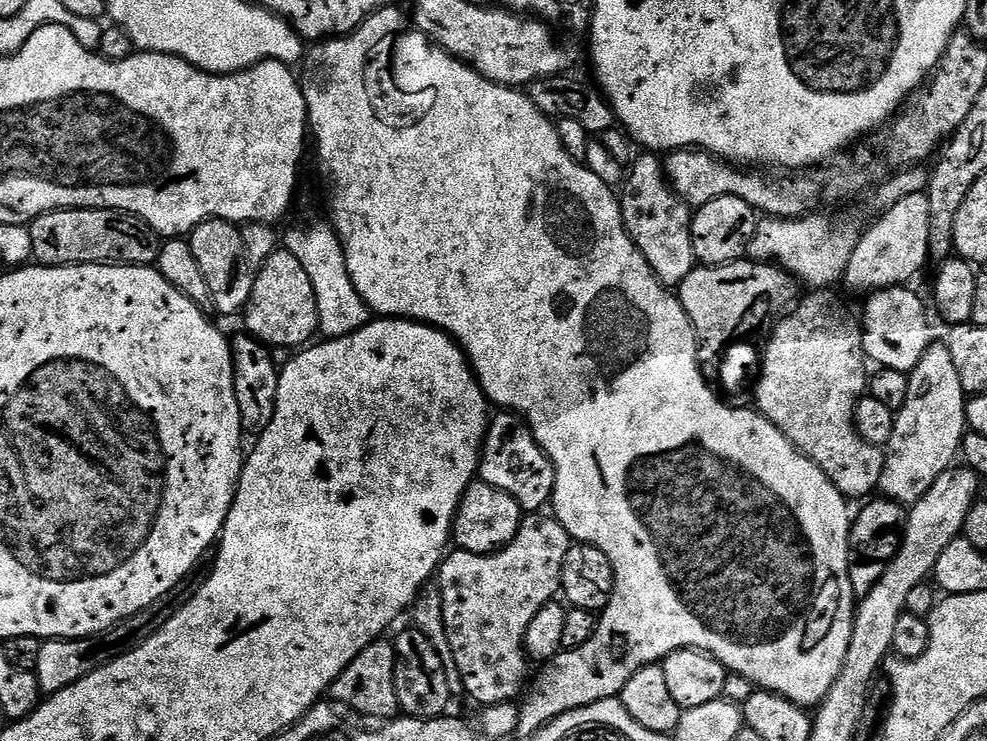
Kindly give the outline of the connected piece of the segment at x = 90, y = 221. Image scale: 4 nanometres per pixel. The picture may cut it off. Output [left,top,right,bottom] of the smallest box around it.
[27,208,161,268]

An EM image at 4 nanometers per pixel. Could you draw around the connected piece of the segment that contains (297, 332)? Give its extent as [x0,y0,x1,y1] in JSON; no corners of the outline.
[242,246,319,350]

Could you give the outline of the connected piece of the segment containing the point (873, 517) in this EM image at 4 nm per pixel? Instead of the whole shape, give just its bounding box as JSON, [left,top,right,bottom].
[848,498,908,597]

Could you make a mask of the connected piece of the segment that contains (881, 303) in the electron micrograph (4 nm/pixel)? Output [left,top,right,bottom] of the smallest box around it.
[862,286,933,373]

